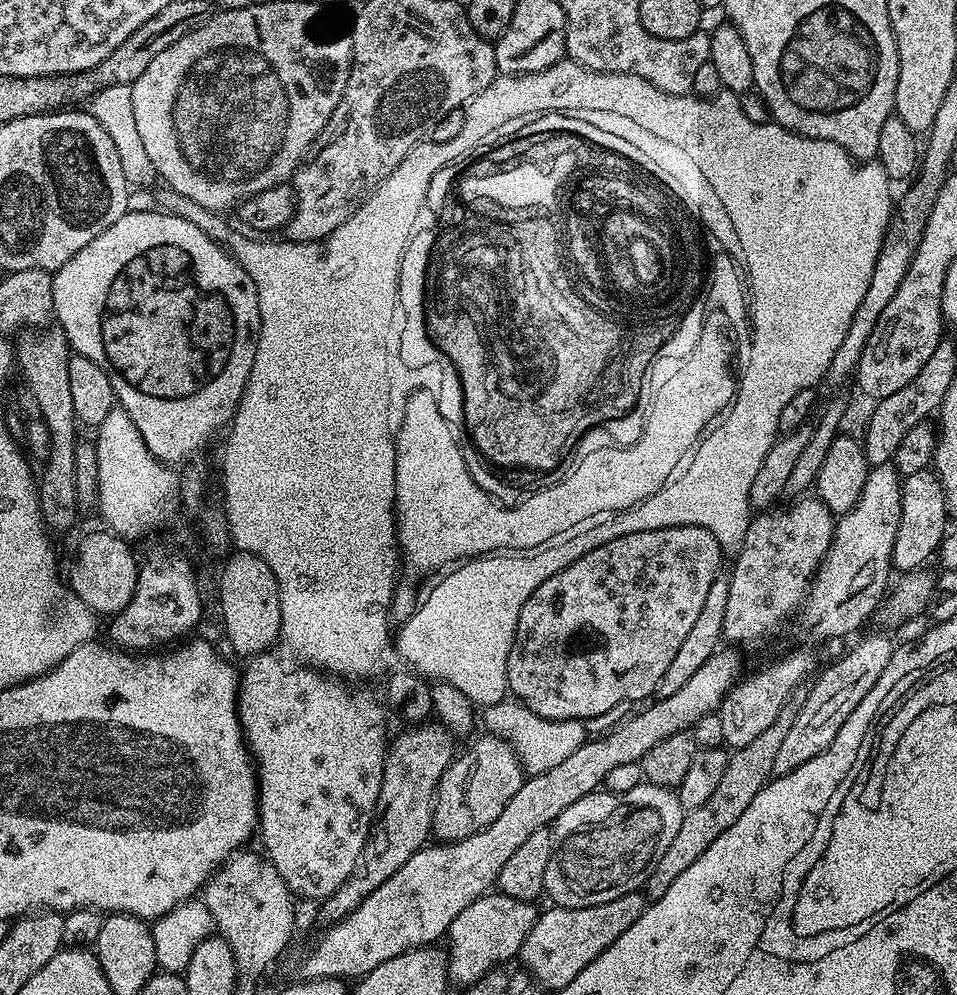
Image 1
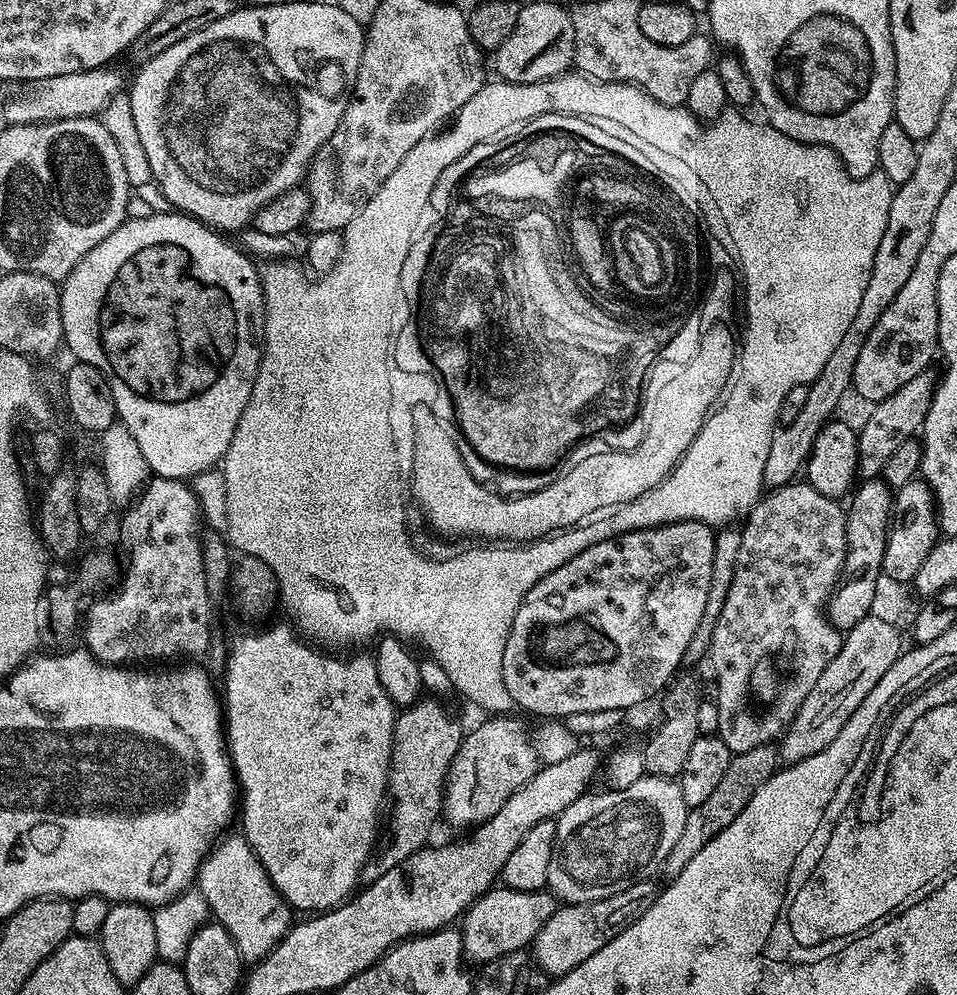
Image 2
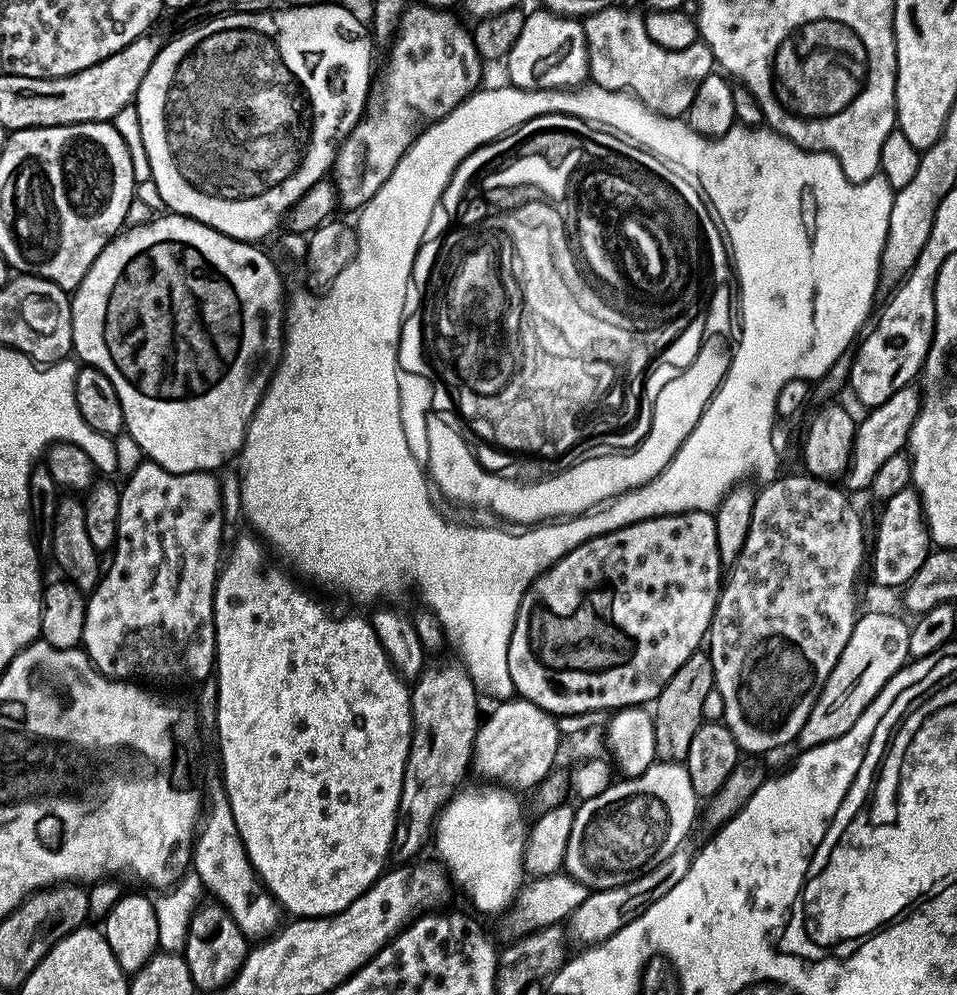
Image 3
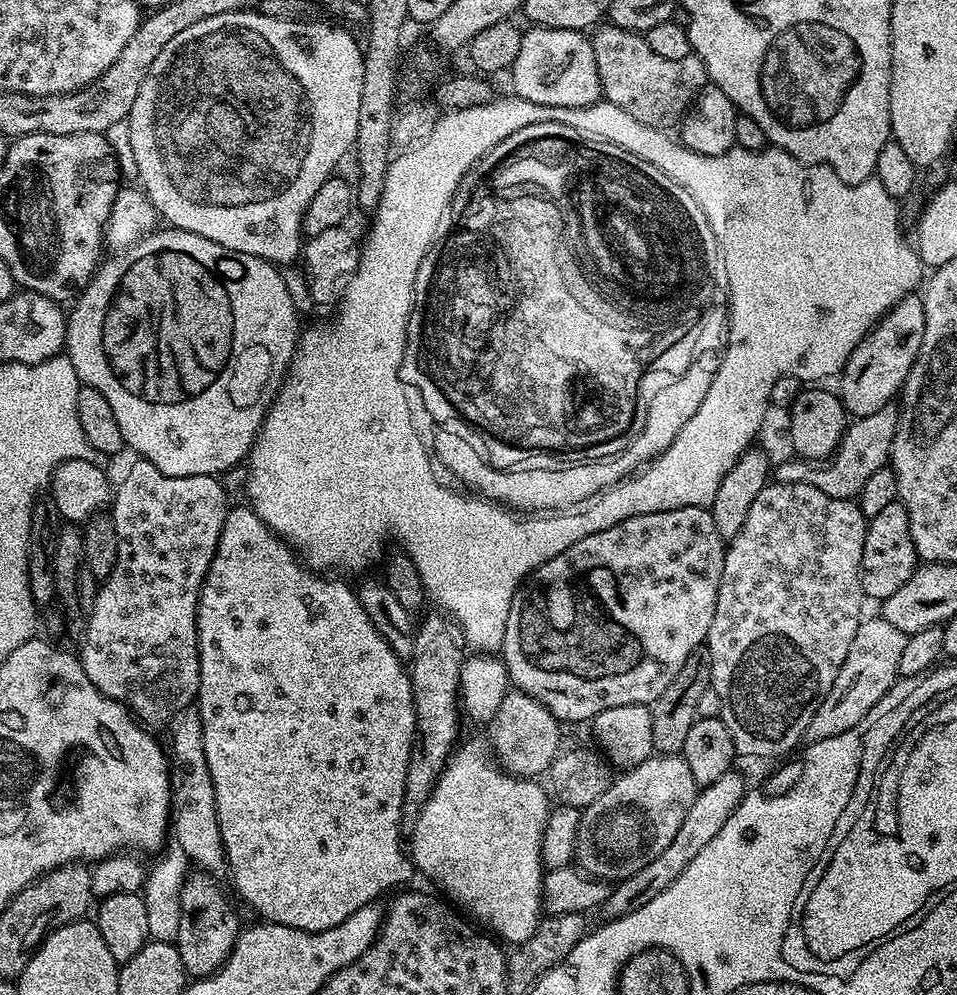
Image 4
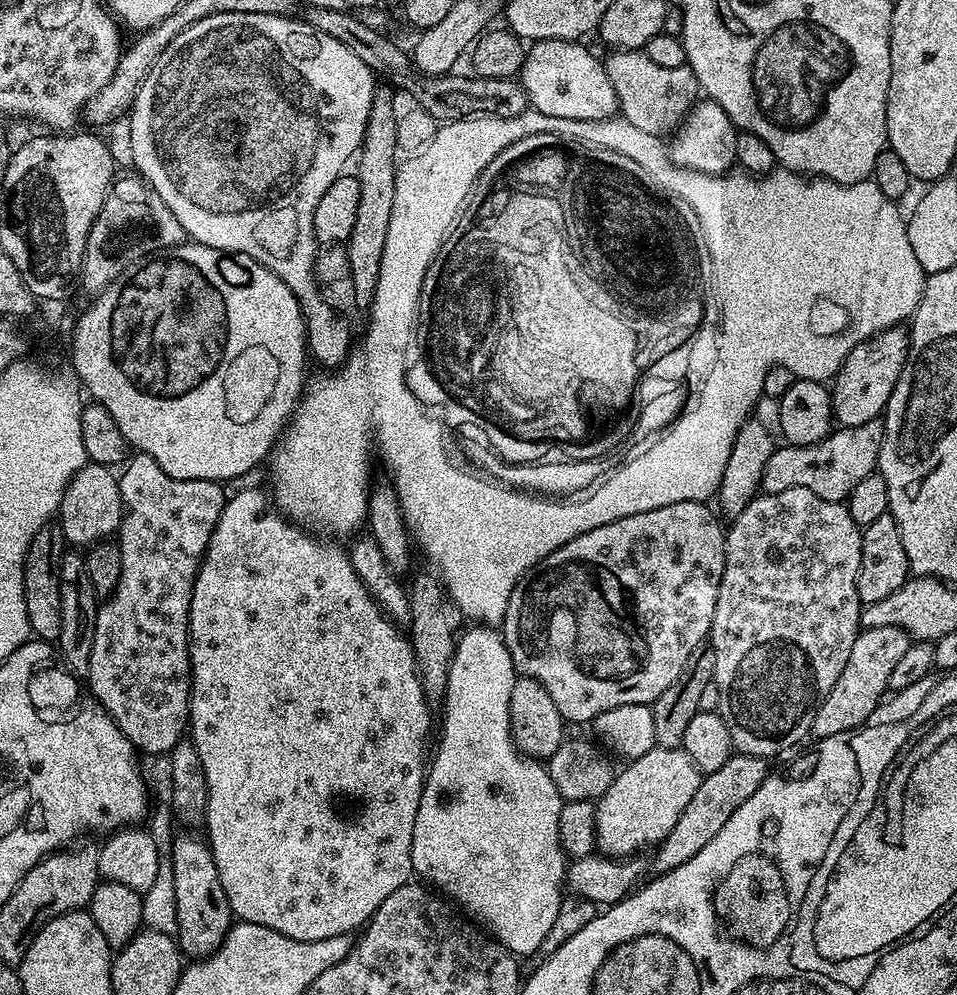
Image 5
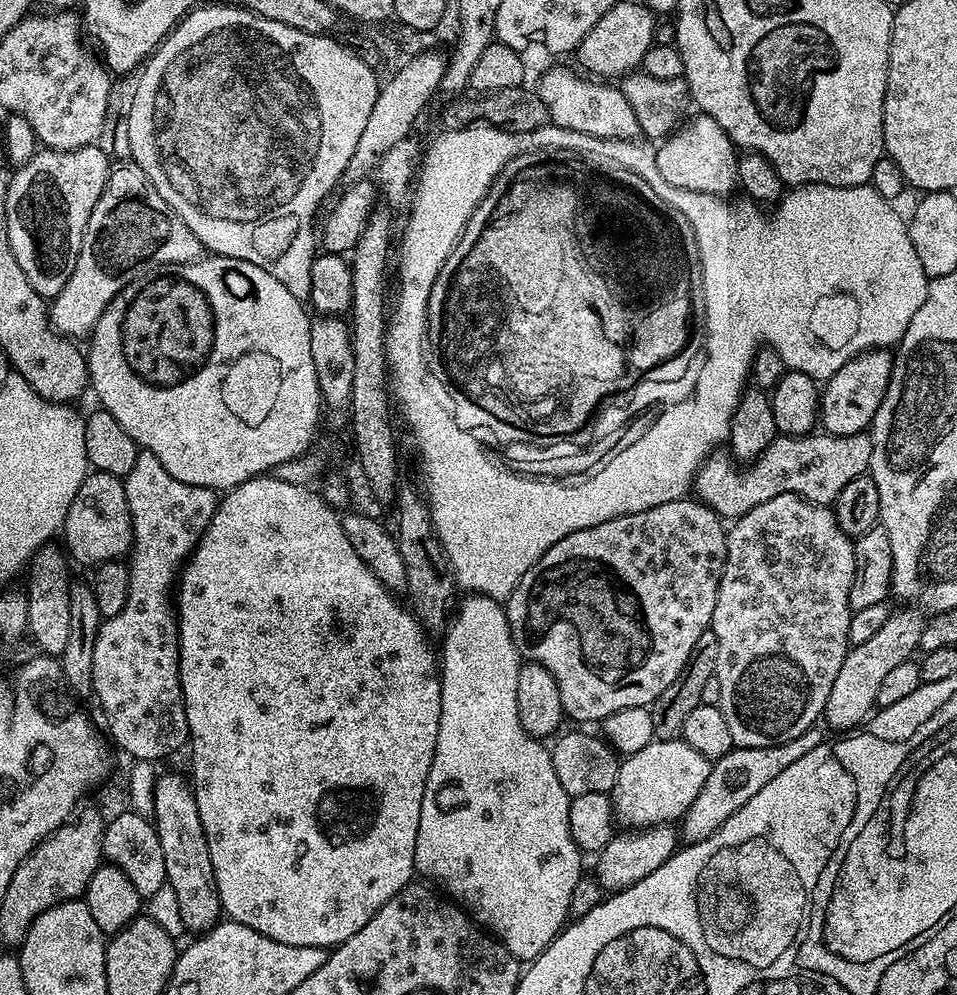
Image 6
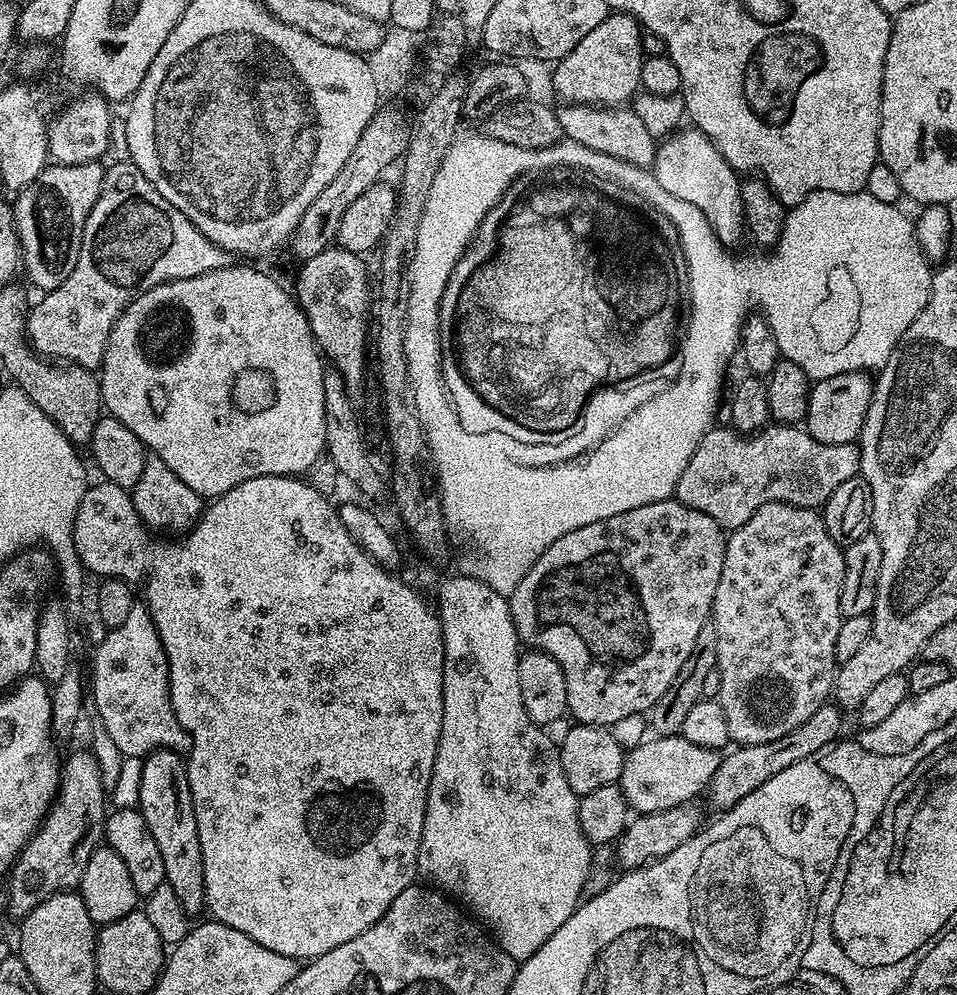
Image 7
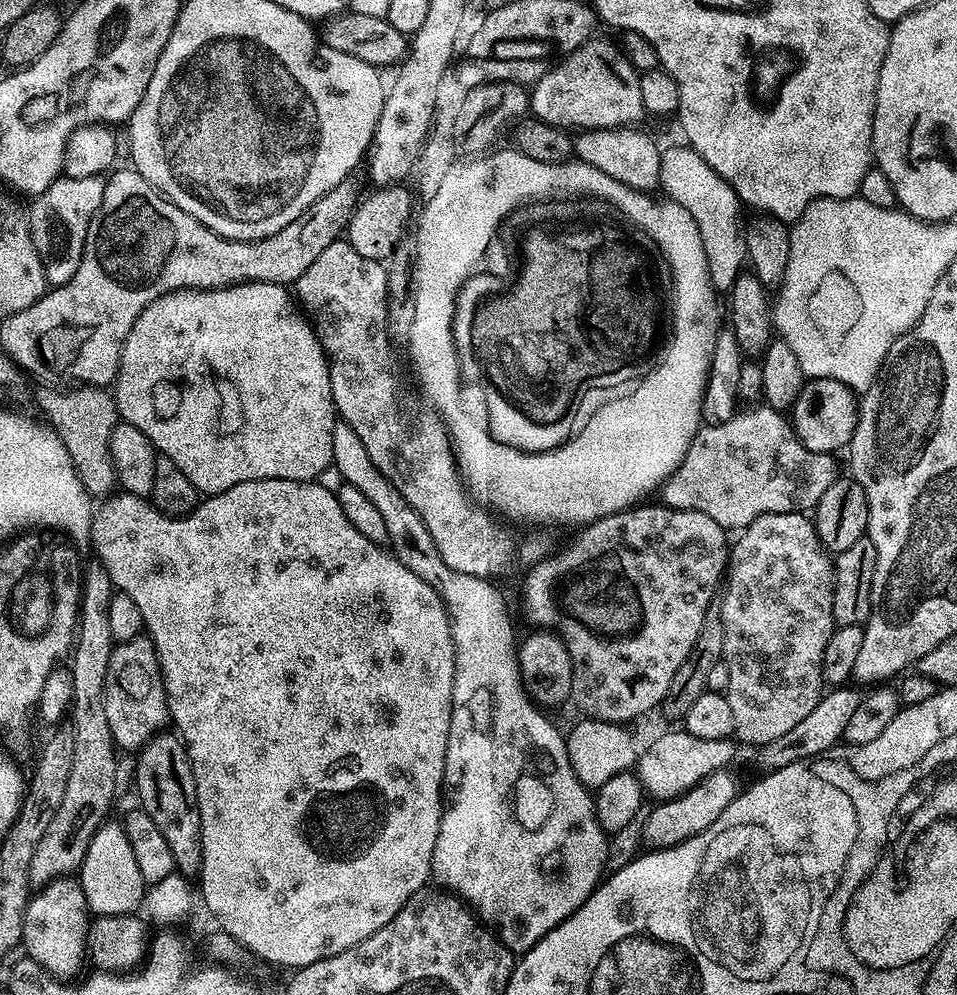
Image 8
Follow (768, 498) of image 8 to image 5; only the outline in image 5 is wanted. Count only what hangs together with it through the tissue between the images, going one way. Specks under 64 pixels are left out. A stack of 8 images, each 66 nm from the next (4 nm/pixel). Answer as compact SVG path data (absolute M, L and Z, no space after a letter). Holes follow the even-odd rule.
M879 419L870 422L862 422L862 426L837 427L829 432L822 442L811 444L810 446L794 446L785 443L777 447L775 452L770 454L769 461L765 464L765 472L762 474L760 488L764 492L781 492L791 488L805 488L814 490L818 498L826 498L826 502L844 502L848 495L862 482L862 478L873 475L877 471L880 463L880 451L882 450L882 438L884 437L884 426Z

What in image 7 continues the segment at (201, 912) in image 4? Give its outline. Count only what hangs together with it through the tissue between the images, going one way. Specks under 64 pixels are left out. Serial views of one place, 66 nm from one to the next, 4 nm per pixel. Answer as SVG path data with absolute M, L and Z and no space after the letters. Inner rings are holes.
M160 748L157 752L143 757L143 761L138 809L145 816L150 833L161 851L165 881L170 890L178 894L178 902L182 902L185 912L203 913L206 908L206 878L185 757L171 748Z

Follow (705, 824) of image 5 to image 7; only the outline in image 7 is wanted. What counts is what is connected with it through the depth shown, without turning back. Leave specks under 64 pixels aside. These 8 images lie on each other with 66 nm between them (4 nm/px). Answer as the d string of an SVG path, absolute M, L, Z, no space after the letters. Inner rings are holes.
M826 702L798 730L790 730L782 738L778 738L769 744L745 744L736 746L721 759L718 770L714 770L712 781L706 789L706 797L716 810L727 810L734 807L746 794L758 790L762 782L774 778L774 774L779 774L781 770L786 770L786 766L794 766L794 762L802 762L802 758L810 758L810 754L822 752L829 744L836 743L840 732L841 709L835 703Z

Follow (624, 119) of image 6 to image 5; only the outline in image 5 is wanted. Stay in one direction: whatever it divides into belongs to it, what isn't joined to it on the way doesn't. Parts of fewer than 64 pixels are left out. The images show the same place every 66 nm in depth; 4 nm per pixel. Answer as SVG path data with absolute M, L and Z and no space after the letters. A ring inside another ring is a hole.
M538 40L527 49L524 63L518 73L518 83L533 109L556 118L578 118L579 120L610 120L617 115L618 105L614 88L604 70L604 65L592 57L588 48L575 40Z

